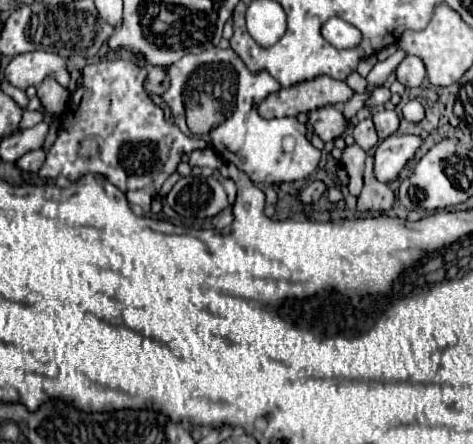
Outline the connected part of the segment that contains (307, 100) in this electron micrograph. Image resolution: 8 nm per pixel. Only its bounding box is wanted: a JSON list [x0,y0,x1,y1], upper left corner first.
[258,76,354,118]

